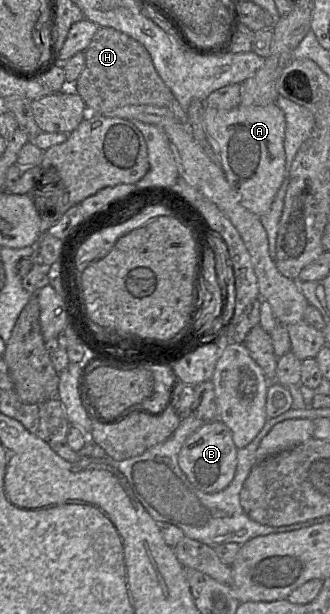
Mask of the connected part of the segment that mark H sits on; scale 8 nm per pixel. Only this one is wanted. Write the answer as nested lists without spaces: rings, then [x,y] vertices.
[[[99,27],[85,54],[85,66],[73,85],[84,100],[89,113],[108,113],[125,105],[168,107],[174,99],[172,91],[157,73],[145,47],[125,33],[111,27]]]

